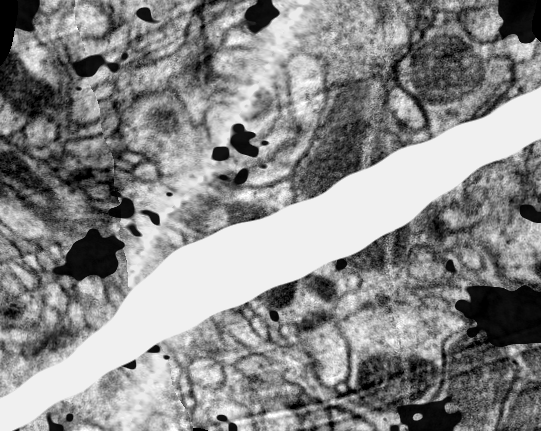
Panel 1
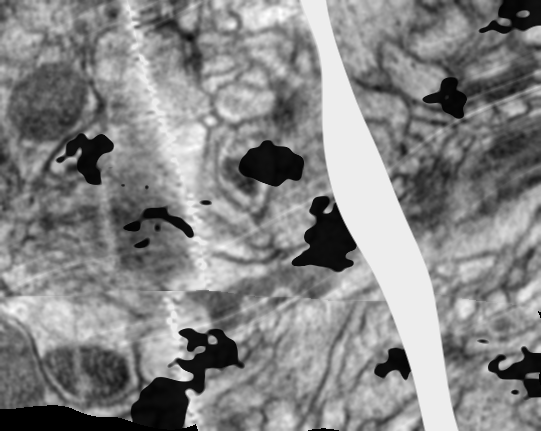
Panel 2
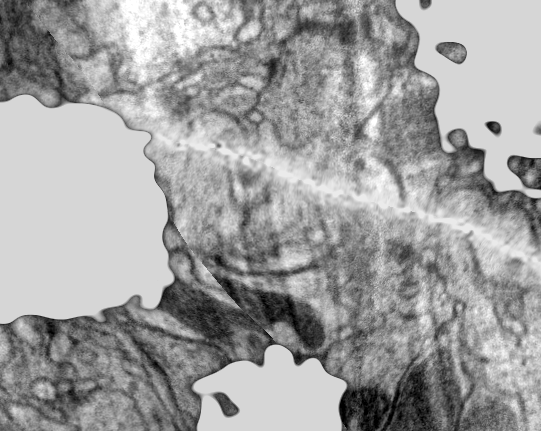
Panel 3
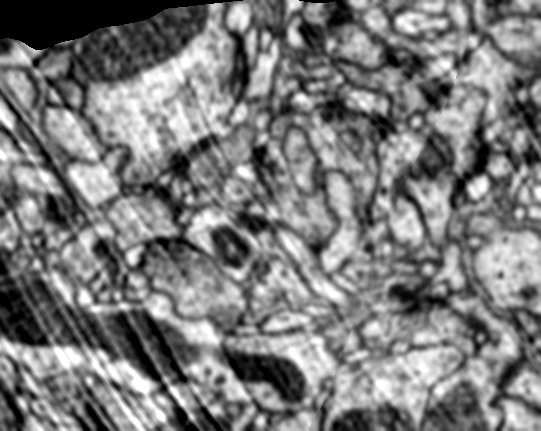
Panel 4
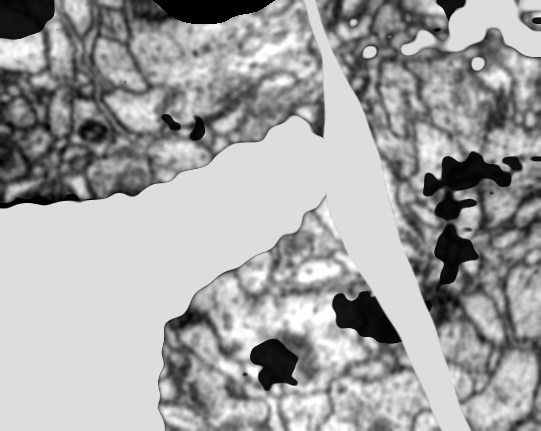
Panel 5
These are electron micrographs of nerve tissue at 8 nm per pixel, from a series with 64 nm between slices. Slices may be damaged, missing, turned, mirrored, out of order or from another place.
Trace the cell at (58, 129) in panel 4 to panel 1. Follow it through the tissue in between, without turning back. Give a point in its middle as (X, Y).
(83, 20)

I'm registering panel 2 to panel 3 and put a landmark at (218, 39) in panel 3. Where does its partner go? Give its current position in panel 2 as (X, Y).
(259, 22)

